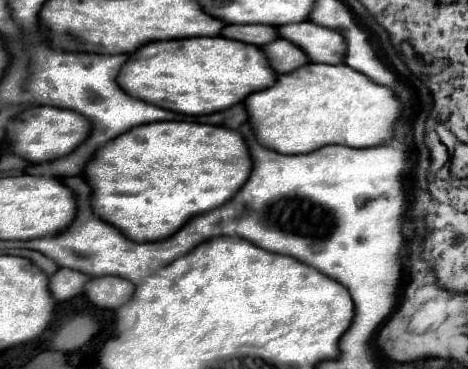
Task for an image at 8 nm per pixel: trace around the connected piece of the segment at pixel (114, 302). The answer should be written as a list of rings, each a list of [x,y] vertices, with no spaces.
[[[105,275],[89,279],[83,287],[83,295],[101,309],[117,309],[131,297],[133,289],[135,285],[123,277]]]

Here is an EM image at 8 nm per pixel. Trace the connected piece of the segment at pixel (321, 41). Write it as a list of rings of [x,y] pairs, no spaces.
[[[311,21],[291,23],[277,27],[279,37],[291,41],[297,45],[311,63],[329,63],[337,65],[343,59],[343,37],[337,35],[337,31],[331,31],[327,27],[319,27]]]

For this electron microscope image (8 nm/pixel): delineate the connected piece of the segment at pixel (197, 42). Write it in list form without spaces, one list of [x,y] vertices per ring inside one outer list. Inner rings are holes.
[[[203,37],[203,39],[171,39],[171,41],[157,41],[147,43],[135,53],[131,53],[129,61],[121,67],[117,75],[117,83],[123,91],[131,93],[135,99],[143,99],[145,103],[153,103],[161,109],[169,109],[183,115],[209,115],[223,111],[231,105],[241,103],[247,95],[267,89],[275,83],[275,75],[261,53],[259,47],[251,47],[249,43],[235,43],[225,37]]]

